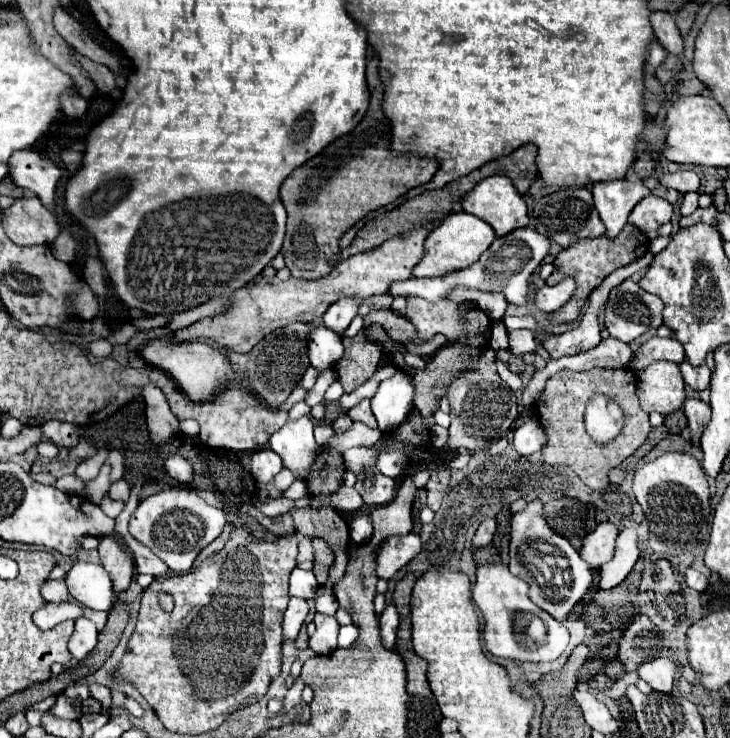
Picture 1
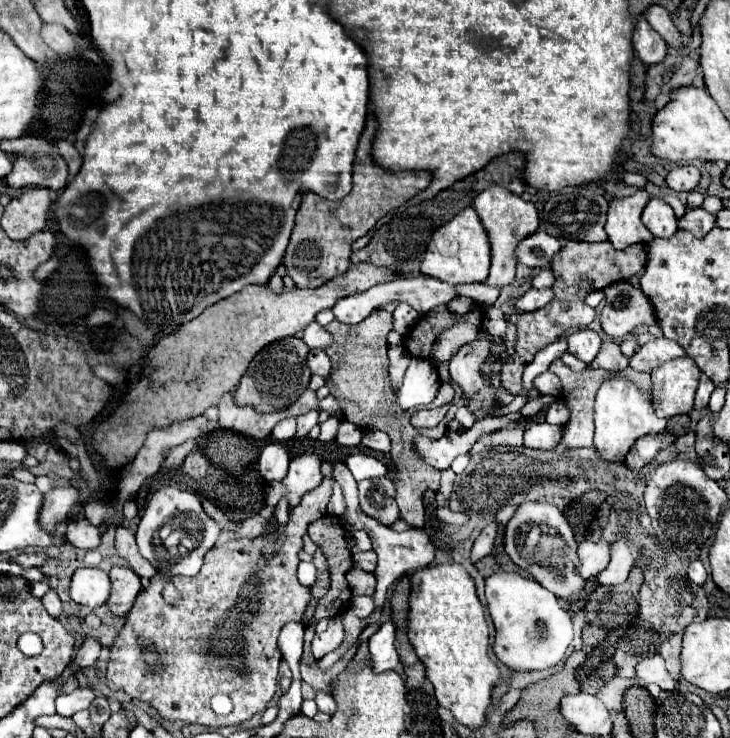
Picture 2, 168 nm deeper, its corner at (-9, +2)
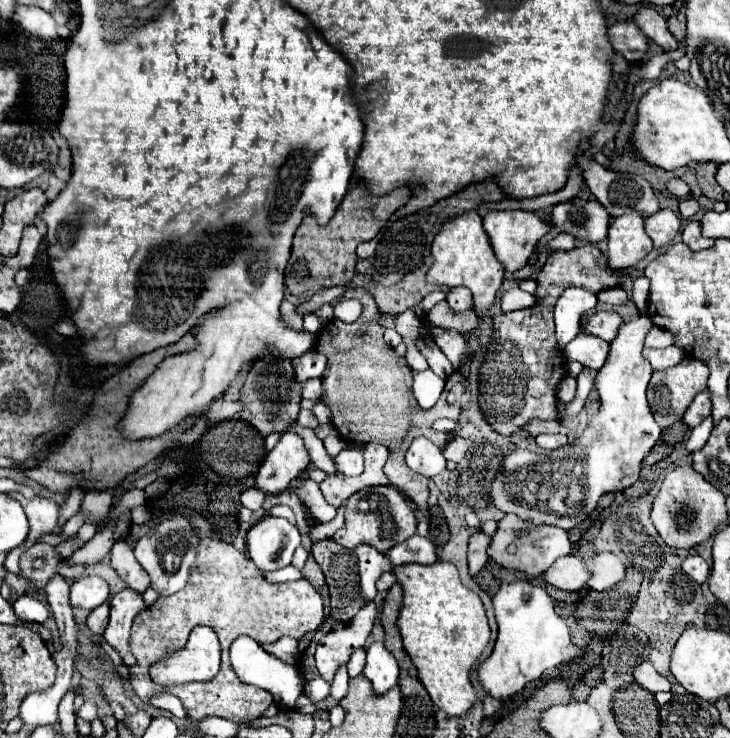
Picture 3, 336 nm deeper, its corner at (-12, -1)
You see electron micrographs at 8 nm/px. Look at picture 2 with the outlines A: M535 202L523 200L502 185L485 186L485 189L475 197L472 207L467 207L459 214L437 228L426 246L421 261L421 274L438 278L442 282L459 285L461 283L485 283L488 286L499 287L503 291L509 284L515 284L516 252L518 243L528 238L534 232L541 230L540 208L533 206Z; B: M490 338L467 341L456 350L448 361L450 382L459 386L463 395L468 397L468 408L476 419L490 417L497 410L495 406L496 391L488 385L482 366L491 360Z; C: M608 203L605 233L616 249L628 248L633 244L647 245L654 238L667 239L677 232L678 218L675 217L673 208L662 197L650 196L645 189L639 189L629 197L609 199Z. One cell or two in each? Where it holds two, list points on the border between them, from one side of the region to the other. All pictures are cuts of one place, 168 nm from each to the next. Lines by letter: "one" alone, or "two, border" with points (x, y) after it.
A: two, border (472, 206), (486, 233), (490, 252), (489, 270), (484, 282)
B: one
C: two, border (651, 196), (642, 210), (641, 221), (654, 237)

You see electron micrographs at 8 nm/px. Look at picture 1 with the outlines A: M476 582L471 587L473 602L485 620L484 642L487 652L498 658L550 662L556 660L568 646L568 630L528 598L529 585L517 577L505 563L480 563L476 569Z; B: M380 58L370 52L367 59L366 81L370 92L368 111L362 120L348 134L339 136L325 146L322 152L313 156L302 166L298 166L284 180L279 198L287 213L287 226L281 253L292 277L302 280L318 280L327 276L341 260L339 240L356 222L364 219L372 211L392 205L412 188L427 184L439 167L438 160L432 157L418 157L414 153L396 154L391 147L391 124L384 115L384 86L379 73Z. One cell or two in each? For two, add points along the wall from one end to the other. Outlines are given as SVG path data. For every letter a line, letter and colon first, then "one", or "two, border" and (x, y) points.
A: one
B: one

